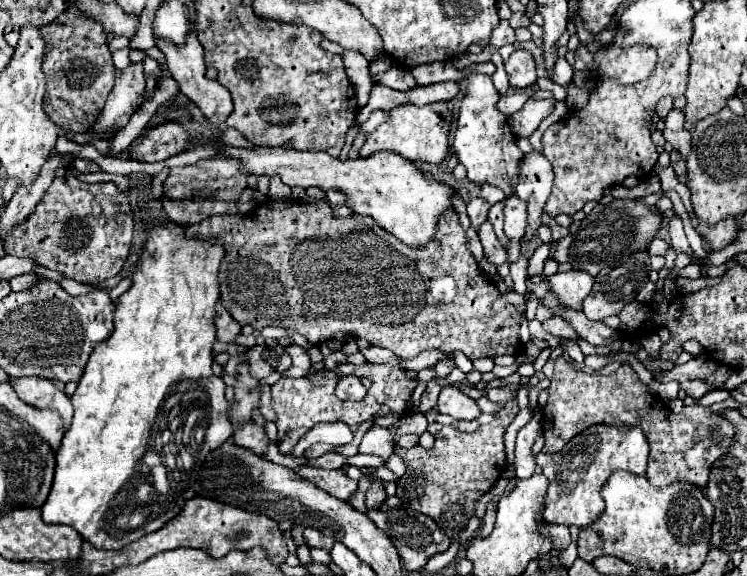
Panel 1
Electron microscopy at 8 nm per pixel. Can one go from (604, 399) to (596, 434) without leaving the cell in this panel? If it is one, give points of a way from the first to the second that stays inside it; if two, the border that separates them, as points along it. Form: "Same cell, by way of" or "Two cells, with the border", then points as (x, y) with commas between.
Two cells, with the border (542, 452), (556, 453), (560, 451), (577, 433), (584, 431), (588, 426), (594, 424), (604, 423), (640, 427), (650, 447), (646, 474)

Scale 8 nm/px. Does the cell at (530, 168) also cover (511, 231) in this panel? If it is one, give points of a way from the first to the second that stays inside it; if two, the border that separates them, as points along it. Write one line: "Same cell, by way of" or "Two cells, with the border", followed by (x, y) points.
Two cells, with the border (515, 194), (517, 197), (519, 197), (521, 201), (526, 201), (528, 207), (528, 225), (526, 228), (524, 240)

